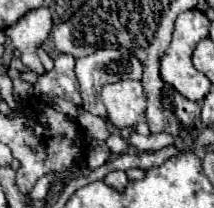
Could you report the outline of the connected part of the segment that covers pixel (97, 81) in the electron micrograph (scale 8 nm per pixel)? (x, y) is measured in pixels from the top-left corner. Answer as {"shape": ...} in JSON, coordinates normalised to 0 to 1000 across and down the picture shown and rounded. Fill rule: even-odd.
{"shape":[[[449,240],[439,260],[355,288],[346,346],[374,404],[383,519],[439,558],[495,567],[495,519],[467,481],[477,423],[589,375],[654,385],[664,308],[561,240]]]}

